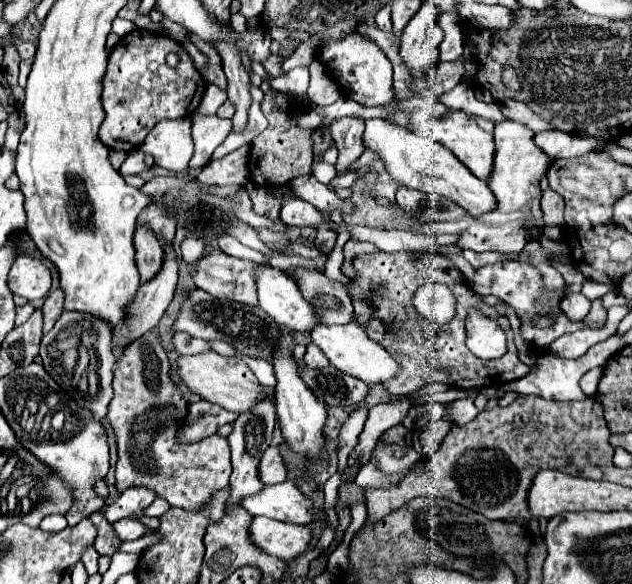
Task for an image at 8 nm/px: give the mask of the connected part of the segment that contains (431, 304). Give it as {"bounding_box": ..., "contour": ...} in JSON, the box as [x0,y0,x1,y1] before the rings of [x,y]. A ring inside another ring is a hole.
{"bounding_box":[415,284,455,322],"contour":[[[425,284],[415,292],[415,308],[417,312],[433,322],[447,322],[455,316],[455,298],[445,284]]]}

